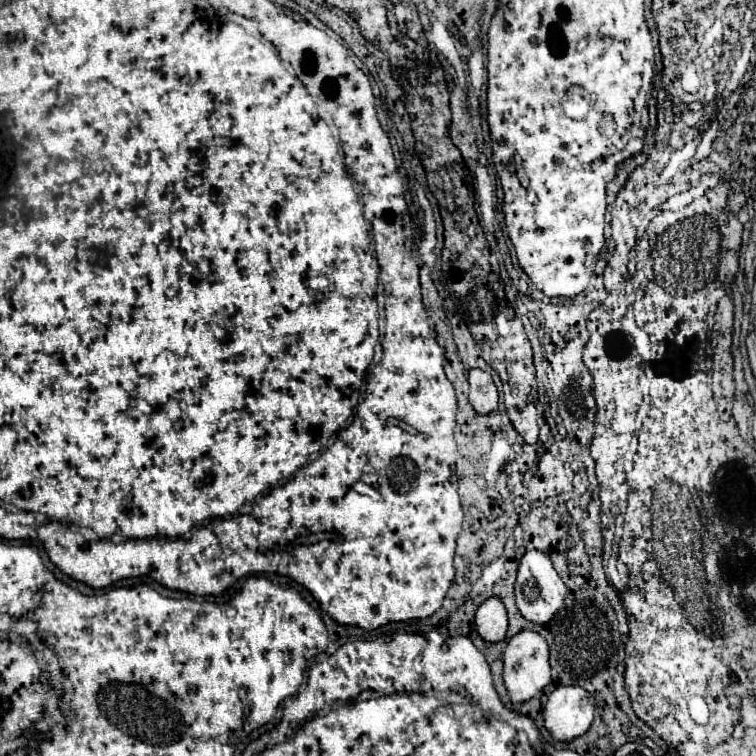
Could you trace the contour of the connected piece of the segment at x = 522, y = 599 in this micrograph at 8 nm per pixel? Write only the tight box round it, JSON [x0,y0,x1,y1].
[515,551,567,623]

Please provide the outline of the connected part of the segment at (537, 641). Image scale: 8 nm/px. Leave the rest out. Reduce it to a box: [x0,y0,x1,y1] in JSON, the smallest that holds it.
[503,631,551,703]

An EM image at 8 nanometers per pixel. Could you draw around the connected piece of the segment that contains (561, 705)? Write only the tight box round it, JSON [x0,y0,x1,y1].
[543,687,595,741]

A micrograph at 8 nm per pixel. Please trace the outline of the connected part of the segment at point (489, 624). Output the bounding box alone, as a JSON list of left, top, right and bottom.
[475,597,507,643]

